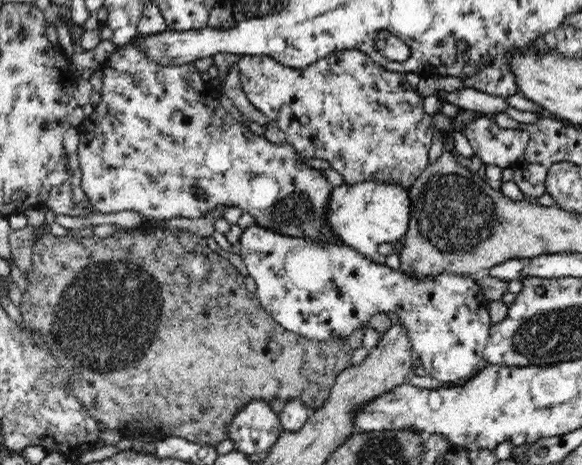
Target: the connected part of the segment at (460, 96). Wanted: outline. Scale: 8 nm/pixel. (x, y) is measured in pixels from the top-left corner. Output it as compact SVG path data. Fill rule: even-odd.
M465 86L457 92L439 91L436 94L444 98L443 102L454 104L459 109L471 110L476 115L493 116L495 113L503 113L508 106L506 100L500 96Z

